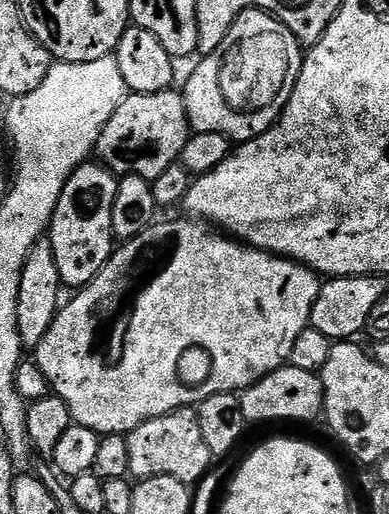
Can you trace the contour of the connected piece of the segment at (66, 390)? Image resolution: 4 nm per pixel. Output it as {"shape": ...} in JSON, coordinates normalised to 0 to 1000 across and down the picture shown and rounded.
{"shape":[[[491,420],[470,422],[455,432],[404,430],[375,451],[316,473],[262,521],[262,529],[252,529],[247,543],[231,554],[198,562],[188,570],[195,574],[157,593],[118,654],[108,654],[103,667],[90,673],[87,700],[98,716],[118,724],[118,739],[134,751],[134,765],[170,778],[193,827],[231,833],[260,848],[270,844],[324,848],[337,837],[355,833],[355,825],[375,825],[375,817],[427,809],[470,790],[501,792],[560,763],[584,767],[625,763],[653,749],[666,735],[679,735],[733,710],[748,693],[756,665],[797,634],[807,584],[828,554],[825,535],[774,510],[753,510],[746,502],[722,502],[717,494],[697,494],[658,479],[640,479],[548,444],[522,428]]]}

